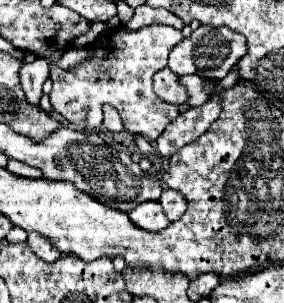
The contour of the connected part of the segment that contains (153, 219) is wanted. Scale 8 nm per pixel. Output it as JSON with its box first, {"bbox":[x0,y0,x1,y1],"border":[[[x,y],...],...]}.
{"bbox":[129,202,169,232],"border":[[[159,202],[139,204],[135,210],[129,212],[129,218],[133,220],[133,224],[137,224],[139,228],[145,228],[149,232],[159,232],[169,224],[169,220],[167,220]]]}

